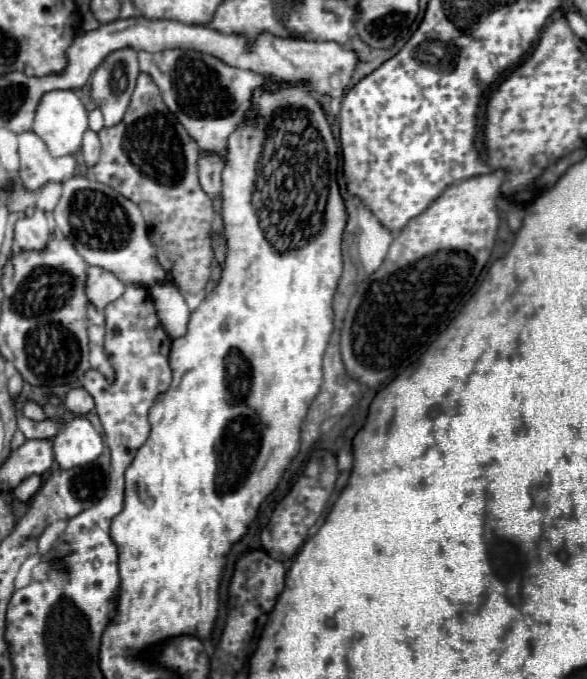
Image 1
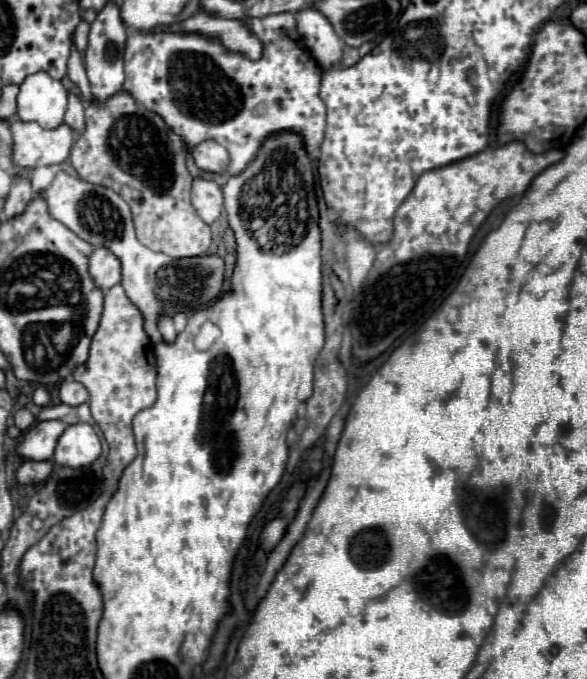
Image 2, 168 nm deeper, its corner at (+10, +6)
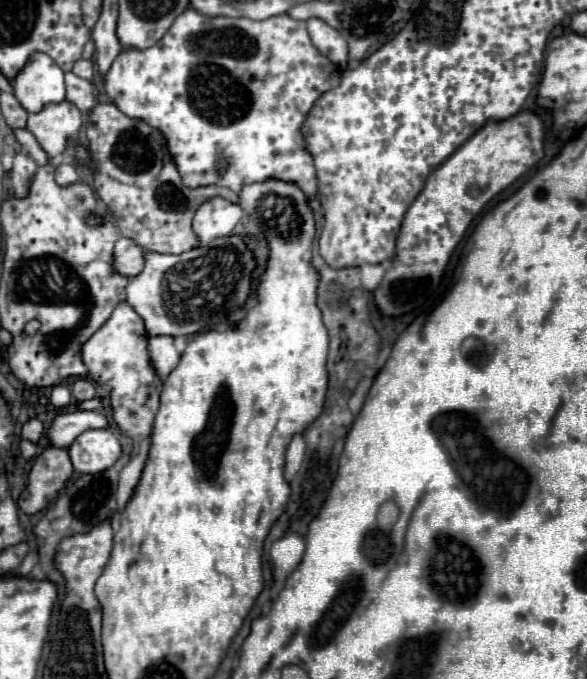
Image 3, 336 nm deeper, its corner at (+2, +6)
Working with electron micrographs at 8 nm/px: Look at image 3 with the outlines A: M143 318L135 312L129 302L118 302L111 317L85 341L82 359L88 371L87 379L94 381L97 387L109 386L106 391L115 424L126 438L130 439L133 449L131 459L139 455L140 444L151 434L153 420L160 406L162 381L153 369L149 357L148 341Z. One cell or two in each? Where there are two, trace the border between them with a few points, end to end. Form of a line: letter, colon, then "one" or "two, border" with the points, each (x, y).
A: one

